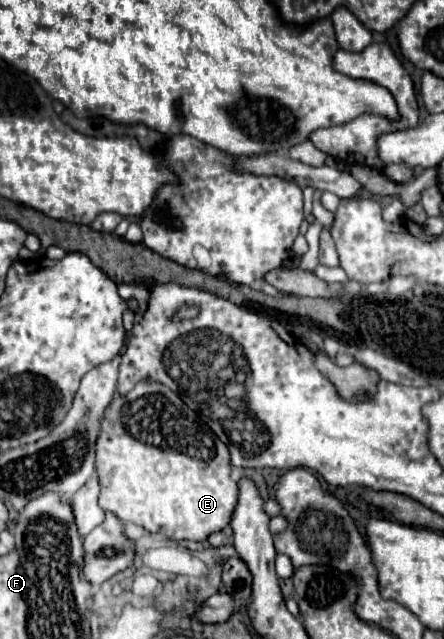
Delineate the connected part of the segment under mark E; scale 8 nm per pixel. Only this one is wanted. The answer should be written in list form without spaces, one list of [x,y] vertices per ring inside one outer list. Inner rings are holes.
[[[145,379],[139,381],[127,395],[115,395],[105,411],[105,417],[101,419],[101,433],[95,445],[95,473],[101,485],[101,509],[115,513],[123,521],[125,535],[135,542],[137,556],[142,559],[143,564],[134,574],[134,582],[137,584],[146,581],[147,575],[152,575],[158,581],[152,594],[144,597],[134,595],[133,606],[147,606],[141,605],[139,599],[155,597],[161,583],[165,587],[169,583],[173,585],[173,579],[184,577],[184,571],[196,570],[191,569],[196,567],[192,560],[176,556],[176,541],[205,541],[208,537],[212,547],[230,544],[226,534],[215,533],[229,525],[237,503],[237,483],[229,475],[229,449],[213,431],[209,431],[209,427],[203,425],[203,419],[193,409],[189,409],[167,385]]]

